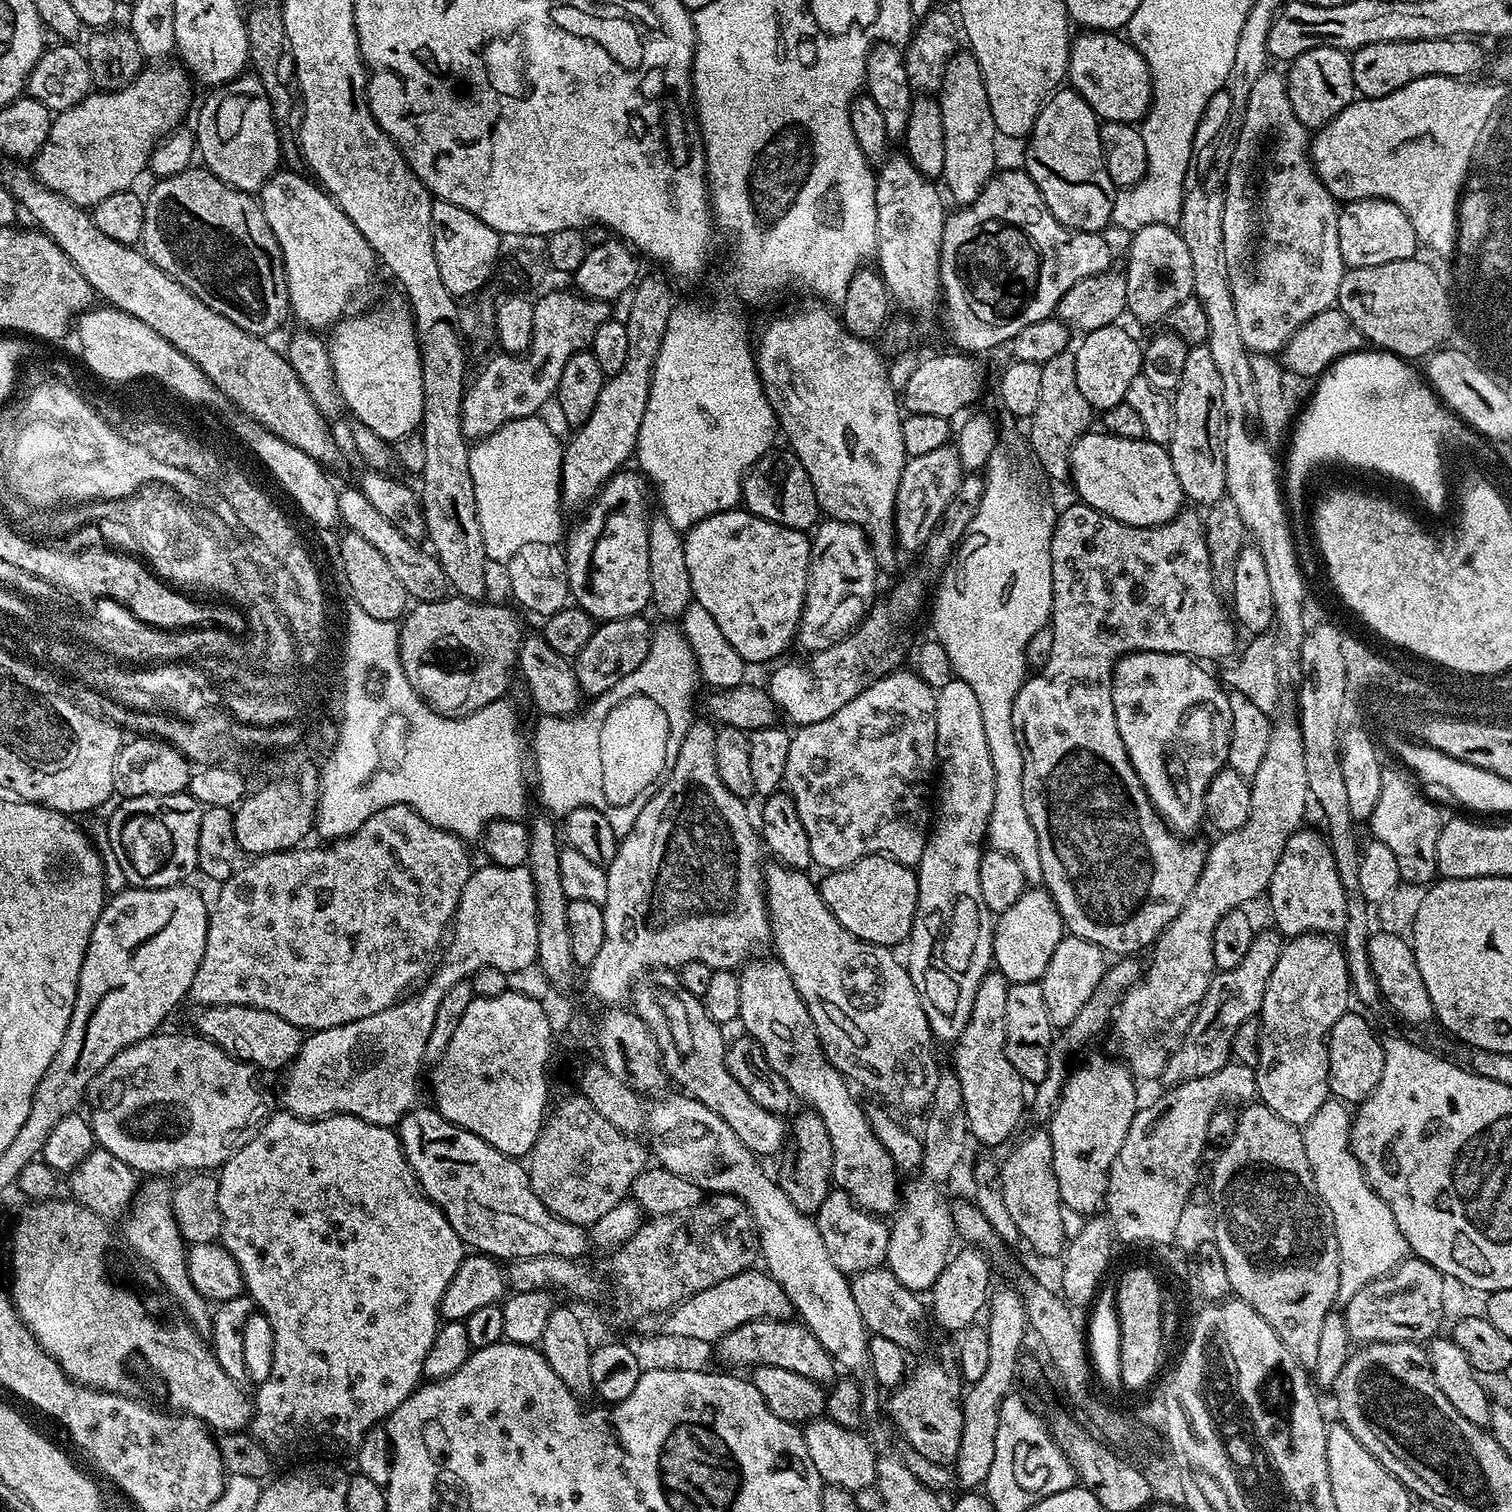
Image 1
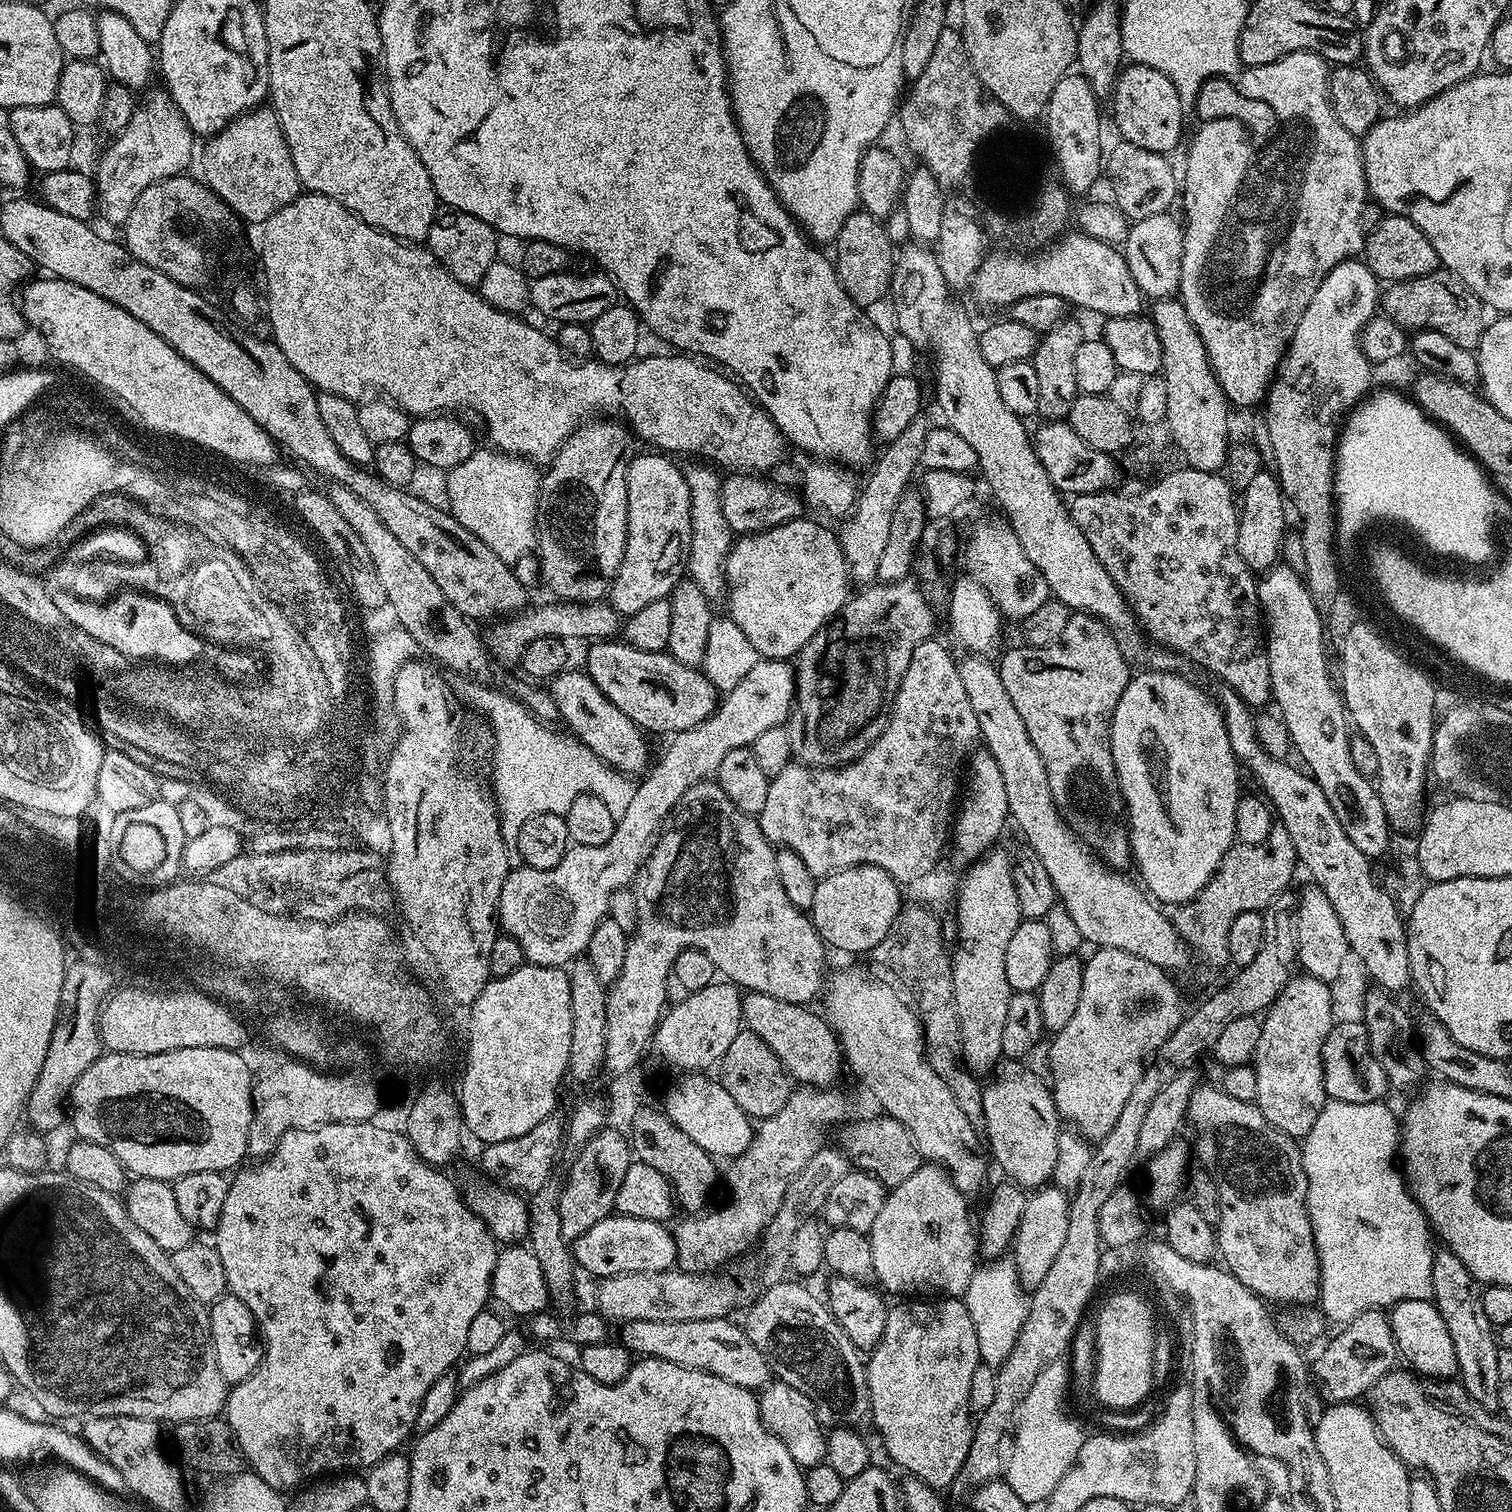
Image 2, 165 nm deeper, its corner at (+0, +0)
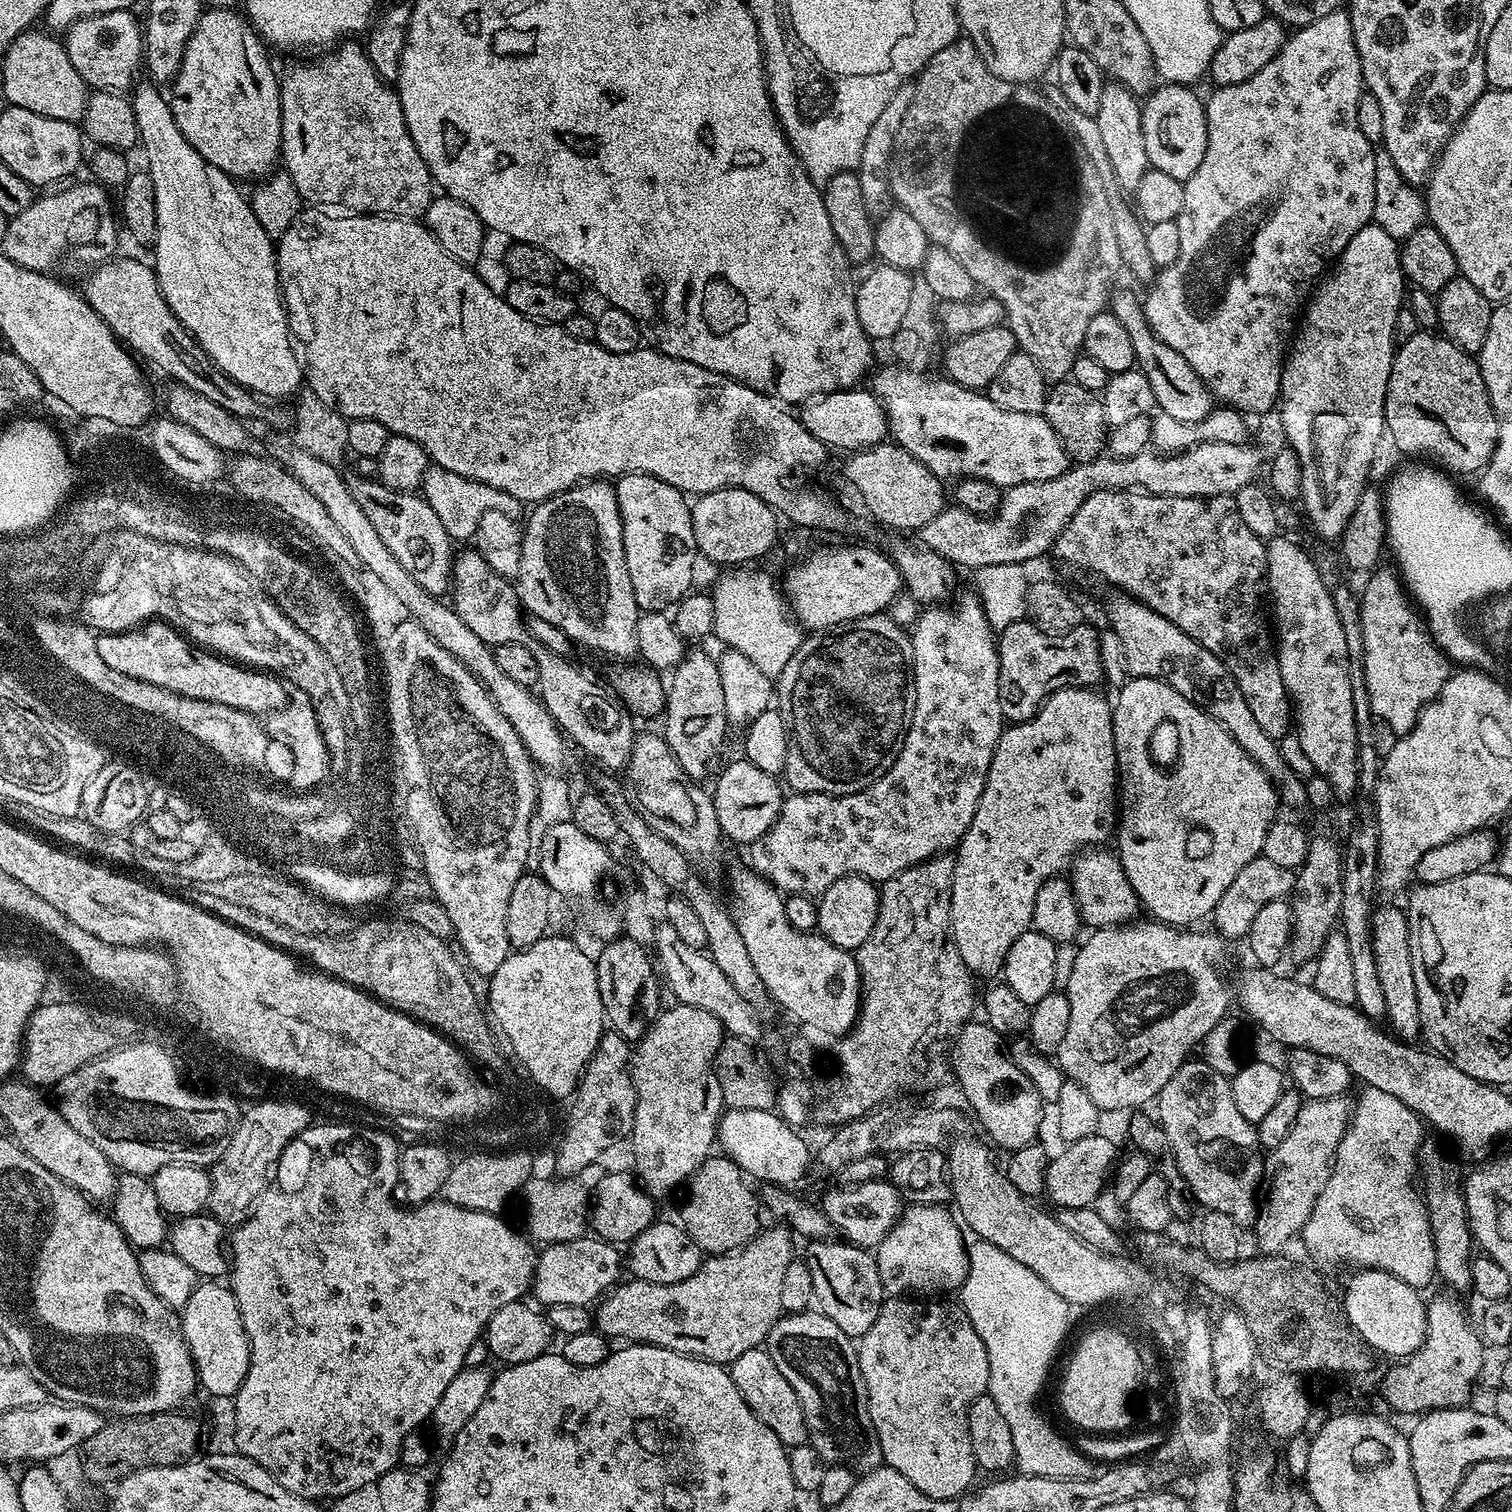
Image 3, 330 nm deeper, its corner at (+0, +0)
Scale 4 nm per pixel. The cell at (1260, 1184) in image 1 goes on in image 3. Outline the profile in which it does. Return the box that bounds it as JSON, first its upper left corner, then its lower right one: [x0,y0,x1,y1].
[1154,1058,1266,1226]

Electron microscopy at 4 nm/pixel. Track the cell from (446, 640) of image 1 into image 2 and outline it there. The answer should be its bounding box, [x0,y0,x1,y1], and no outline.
[486,602,622,665]

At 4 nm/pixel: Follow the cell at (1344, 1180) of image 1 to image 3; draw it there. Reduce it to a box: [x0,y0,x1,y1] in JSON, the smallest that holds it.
[1302,1087,1437,1290]

